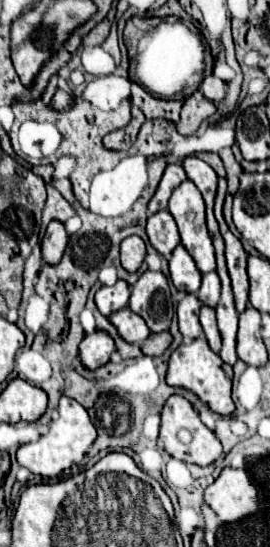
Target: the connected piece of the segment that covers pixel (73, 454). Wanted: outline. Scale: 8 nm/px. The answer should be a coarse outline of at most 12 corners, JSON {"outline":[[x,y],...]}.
{"outline":[[61,397],[47,435],[17,449],[43,479],[77,465],[97,437],[87,409]]}

